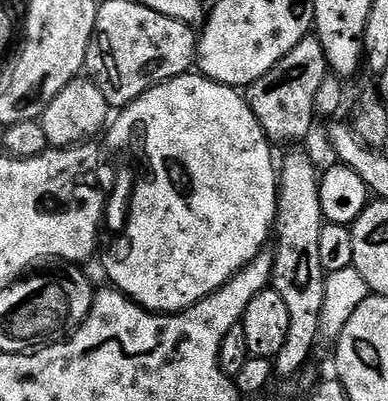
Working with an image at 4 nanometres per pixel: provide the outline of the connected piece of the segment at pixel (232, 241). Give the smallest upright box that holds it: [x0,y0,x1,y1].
[107,73,279,313]

